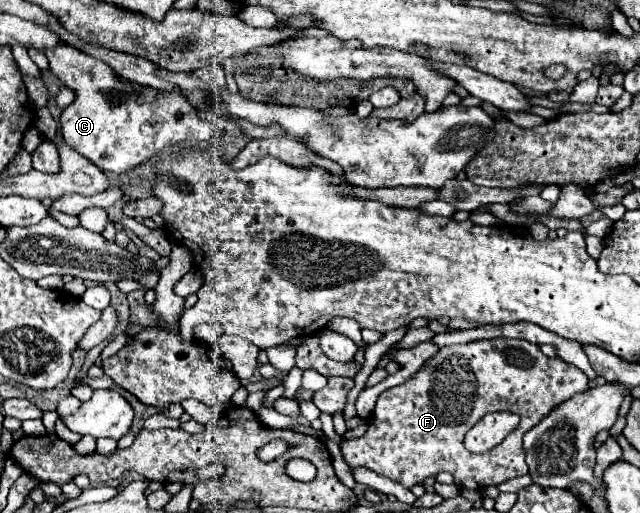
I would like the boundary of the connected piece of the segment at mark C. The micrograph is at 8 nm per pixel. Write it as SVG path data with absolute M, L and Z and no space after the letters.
M60 45L60 49L52 49L52 53L46 53L48 61L50 61L50 71L66 85L74 91L74 103L70 103L64 111L62 111L62 135L68 141L68 145L72 145L78 153L82 153L84 157L88 157L94 165L98 165L104 171L110 173L128 173L134 167L152 161L158 153L162 153L164 149L172 147L172 145L180 145L184 141L194 141L194 143L206 143L210 139L214 139L214 135L218 133L218 129L214 127L212 121L202 119L196 109L188 103L186 97L182 97L178 91L162 91L162 89L152 89L152 87L144 87L126 79L120 79L118 73L114 73L114 69L110 65L106 65L100 59L88 57L86 53L78 51L72 45Z

